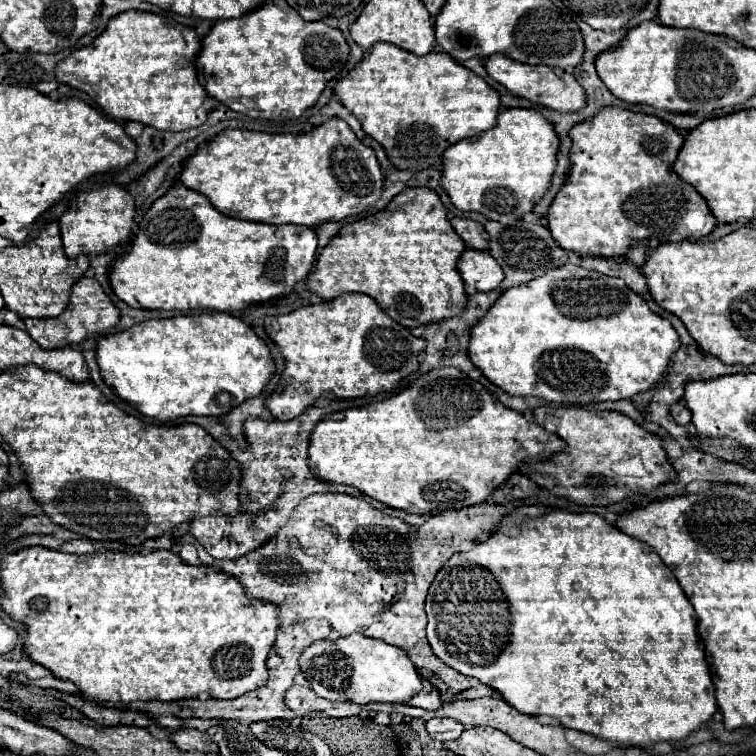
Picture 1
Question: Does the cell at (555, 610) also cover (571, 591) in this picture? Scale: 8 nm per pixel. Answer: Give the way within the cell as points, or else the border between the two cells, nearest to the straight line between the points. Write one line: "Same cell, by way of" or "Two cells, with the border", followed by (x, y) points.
Same cell, by way of (569, 602)

